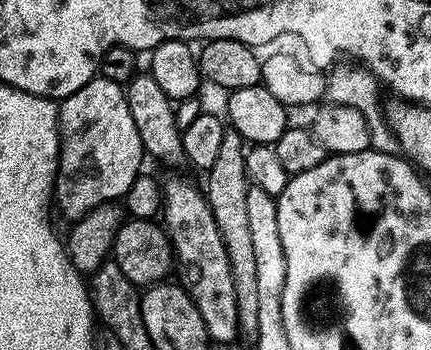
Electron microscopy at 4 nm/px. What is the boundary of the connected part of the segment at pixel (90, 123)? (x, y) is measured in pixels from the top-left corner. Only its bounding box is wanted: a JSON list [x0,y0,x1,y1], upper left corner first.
[55,74,143,222]

